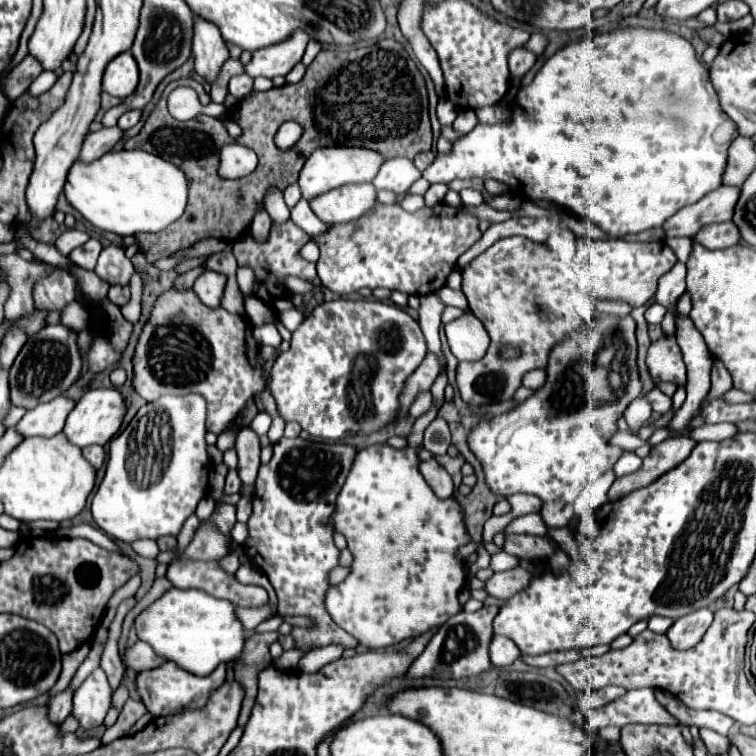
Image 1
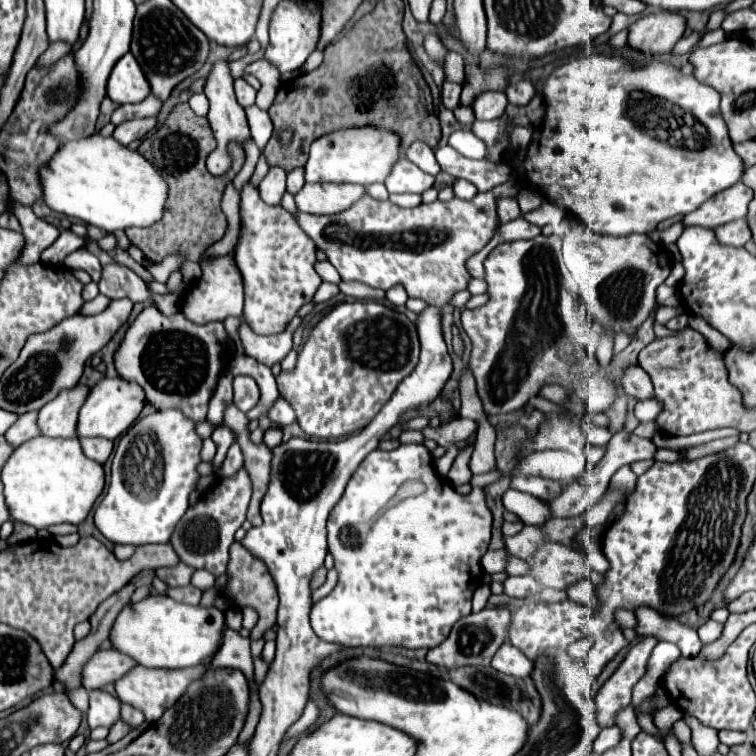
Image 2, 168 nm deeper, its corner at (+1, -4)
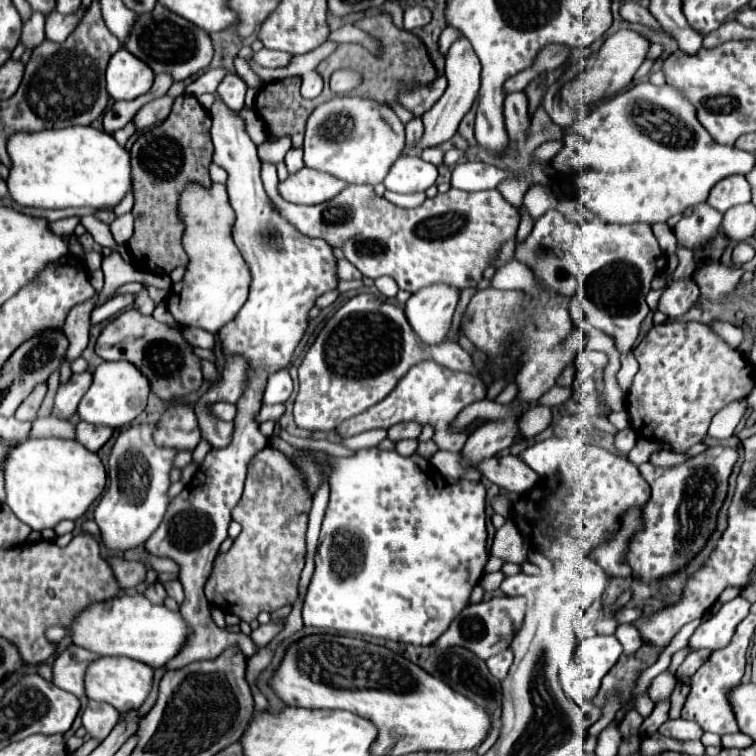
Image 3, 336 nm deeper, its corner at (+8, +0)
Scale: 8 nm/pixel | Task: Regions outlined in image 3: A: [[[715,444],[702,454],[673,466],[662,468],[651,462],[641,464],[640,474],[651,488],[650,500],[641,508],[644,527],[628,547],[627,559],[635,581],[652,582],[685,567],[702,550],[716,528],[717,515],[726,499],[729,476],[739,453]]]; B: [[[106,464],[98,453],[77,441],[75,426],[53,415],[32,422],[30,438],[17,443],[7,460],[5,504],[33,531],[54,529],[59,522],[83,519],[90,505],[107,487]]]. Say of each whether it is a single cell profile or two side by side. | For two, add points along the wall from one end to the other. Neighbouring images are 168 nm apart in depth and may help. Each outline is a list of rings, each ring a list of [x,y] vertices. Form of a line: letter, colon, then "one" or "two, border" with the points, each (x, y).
A: one
B: two, border (30, 438), (53, 436), (76, 441)

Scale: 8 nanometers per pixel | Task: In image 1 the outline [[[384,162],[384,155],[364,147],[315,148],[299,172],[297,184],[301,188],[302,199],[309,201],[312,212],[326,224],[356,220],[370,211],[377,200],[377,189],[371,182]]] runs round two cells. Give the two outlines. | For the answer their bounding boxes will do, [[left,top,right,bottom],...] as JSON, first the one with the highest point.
[[297,147,384,201],[309,183,377,224]]

